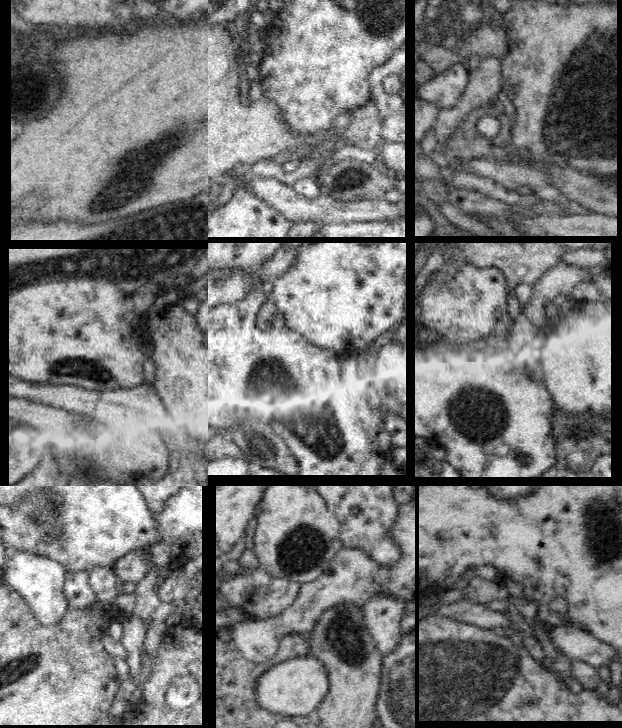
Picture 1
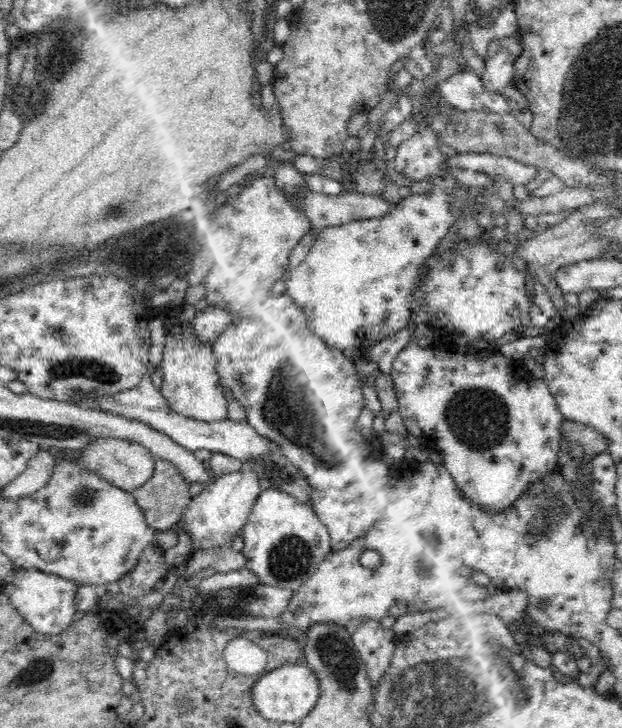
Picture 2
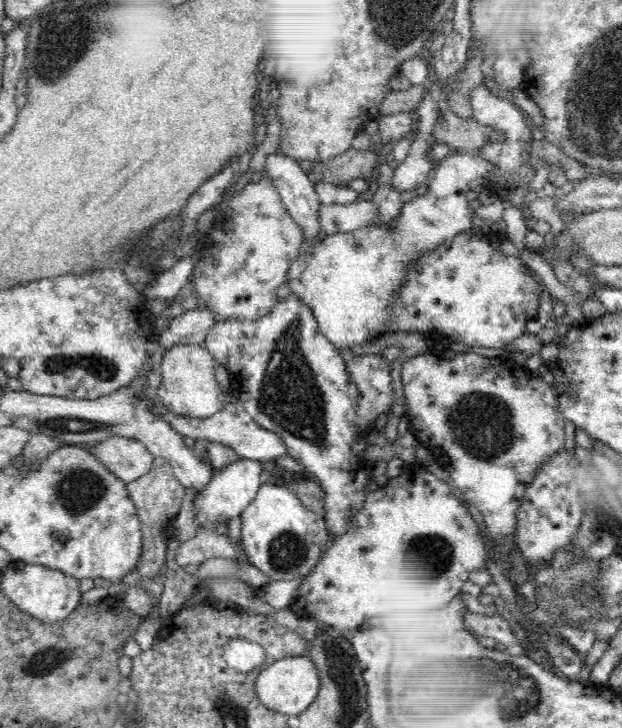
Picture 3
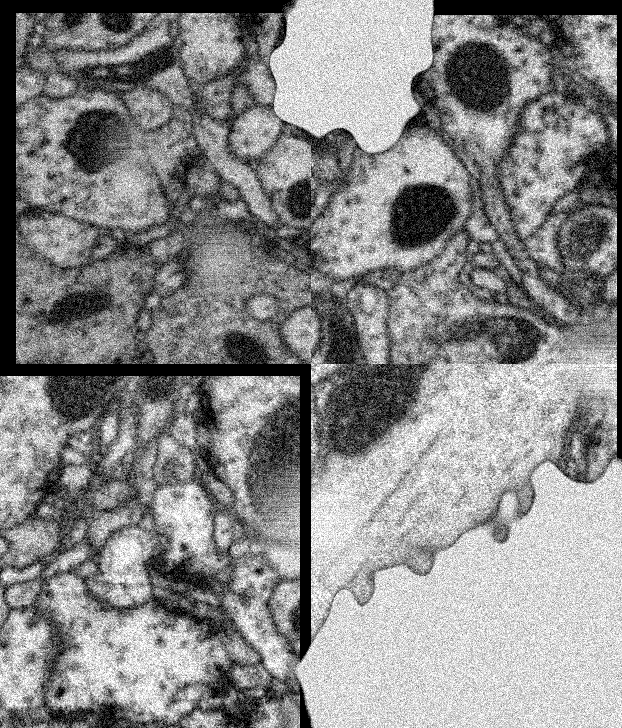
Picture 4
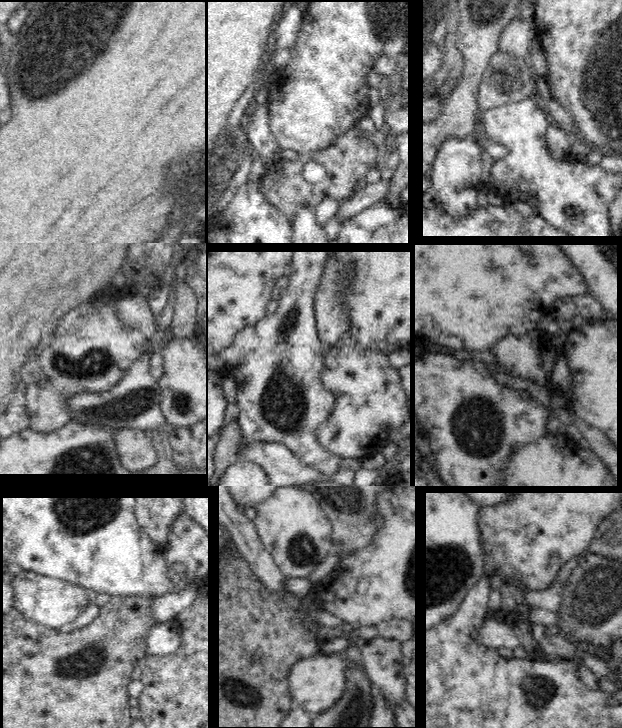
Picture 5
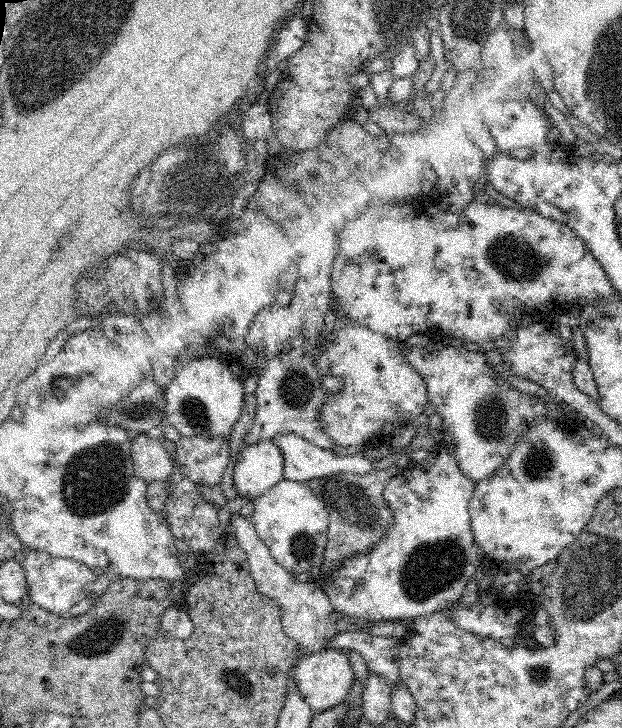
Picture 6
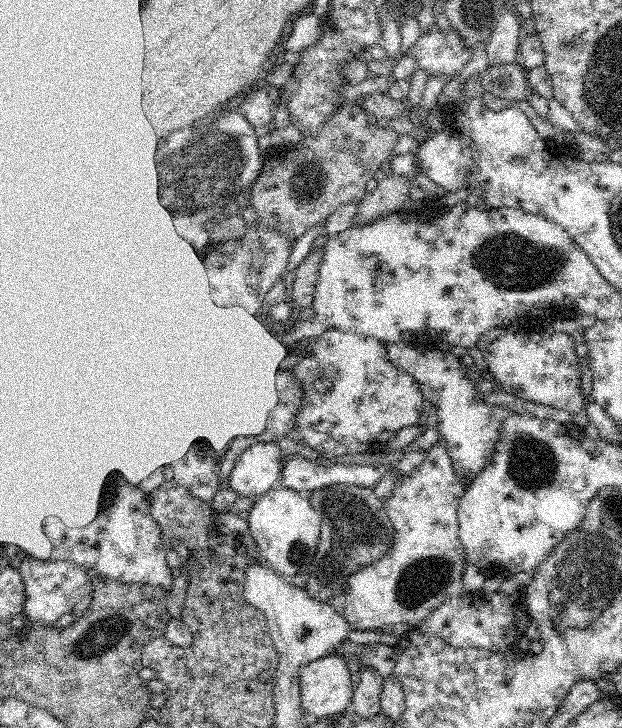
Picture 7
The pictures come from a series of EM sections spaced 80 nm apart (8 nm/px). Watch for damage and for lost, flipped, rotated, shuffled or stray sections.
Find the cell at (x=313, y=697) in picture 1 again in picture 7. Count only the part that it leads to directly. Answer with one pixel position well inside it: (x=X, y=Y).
(x=326, y=689)

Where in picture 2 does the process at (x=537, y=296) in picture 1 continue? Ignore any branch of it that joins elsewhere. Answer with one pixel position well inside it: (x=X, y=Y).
(x=577, y=277)

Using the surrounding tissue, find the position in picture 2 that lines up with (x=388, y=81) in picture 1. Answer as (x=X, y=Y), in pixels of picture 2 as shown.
(x=403, y=79)

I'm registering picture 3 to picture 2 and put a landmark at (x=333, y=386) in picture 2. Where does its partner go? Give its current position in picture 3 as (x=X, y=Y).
(x=340, y=391)

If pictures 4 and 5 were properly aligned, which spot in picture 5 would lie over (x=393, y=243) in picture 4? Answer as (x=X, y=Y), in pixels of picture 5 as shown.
(x=409, y=591)

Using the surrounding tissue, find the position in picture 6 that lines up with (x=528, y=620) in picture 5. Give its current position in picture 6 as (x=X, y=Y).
(x=526, y=607)

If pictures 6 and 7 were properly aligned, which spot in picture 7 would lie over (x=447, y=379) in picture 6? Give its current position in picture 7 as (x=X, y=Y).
(x=439, y=385)

